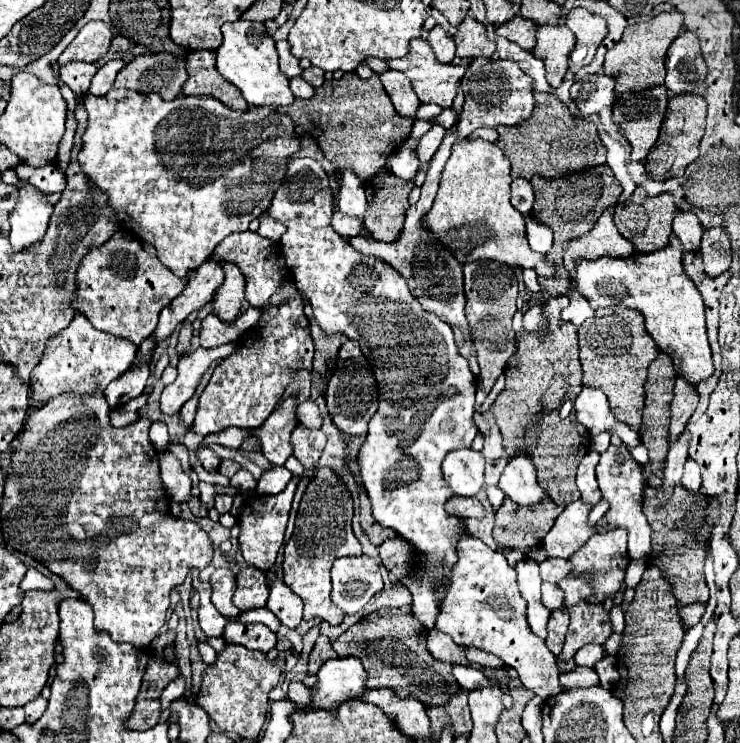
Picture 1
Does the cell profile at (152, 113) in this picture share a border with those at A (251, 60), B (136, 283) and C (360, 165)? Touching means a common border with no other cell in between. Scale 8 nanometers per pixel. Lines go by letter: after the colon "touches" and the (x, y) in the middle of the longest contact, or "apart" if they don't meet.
A: touches (263, 106)
B: touches (169, 268)
C: touches (293, 123)

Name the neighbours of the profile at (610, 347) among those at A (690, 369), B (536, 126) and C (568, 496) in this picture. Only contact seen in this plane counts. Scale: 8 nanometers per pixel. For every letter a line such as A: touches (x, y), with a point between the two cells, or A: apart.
A: touches (643, 317)
B: apart
C: touches (579, 357)

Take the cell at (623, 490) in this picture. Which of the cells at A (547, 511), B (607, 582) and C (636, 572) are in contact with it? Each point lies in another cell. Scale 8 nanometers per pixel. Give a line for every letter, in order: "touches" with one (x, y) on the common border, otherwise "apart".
A: apart
B: touches (626, 538)
C: touches (637, 559)

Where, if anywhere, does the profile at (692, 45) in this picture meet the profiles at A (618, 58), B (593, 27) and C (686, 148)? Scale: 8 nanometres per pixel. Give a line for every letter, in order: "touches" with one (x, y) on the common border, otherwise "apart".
A: touches (665, 57)
B: apart
C: touches (684, 93)

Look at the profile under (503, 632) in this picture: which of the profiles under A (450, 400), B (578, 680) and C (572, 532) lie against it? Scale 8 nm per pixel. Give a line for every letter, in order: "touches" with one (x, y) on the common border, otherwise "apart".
A: touches (450, 579)
B: touches (559, 682)
C: apart

